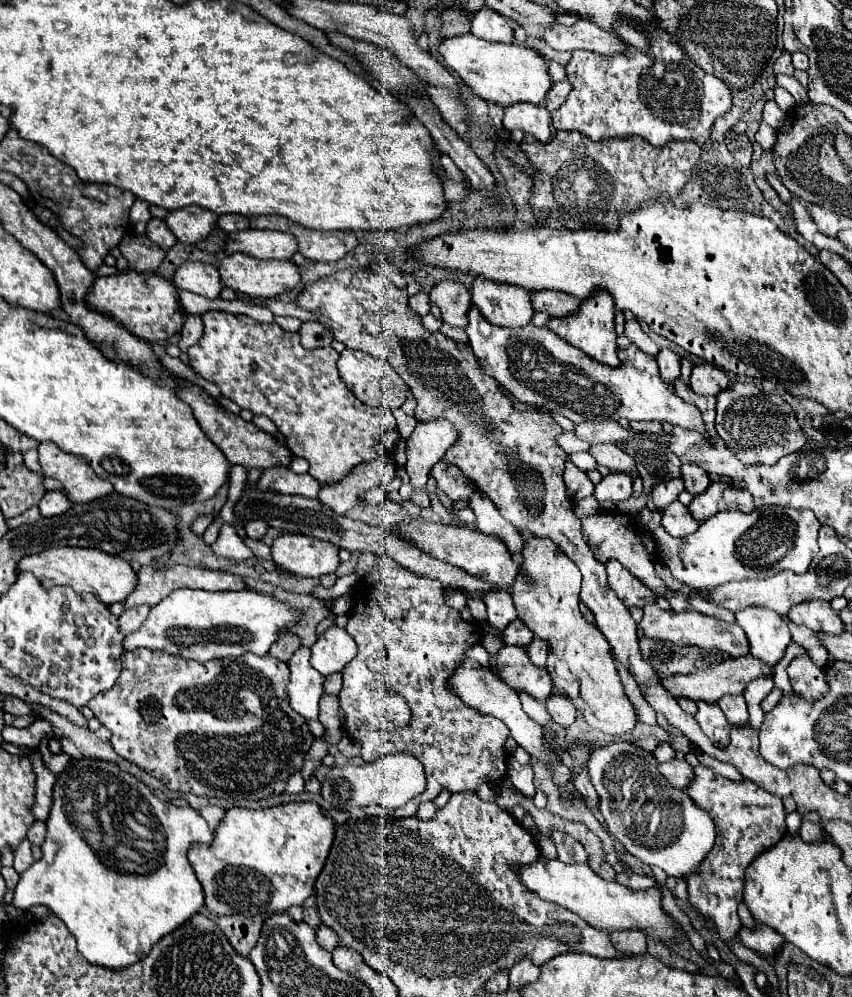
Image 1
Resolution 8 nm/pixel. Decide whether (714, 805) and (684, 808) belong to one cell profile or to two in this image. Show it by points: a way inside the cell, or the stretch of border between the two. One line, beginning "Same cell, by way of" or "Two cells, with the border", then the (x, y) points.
Two cells, with the border (686, 790), (689, 797), (695, 802), (695, 805), (709, 813), (716, 825), (715, 846), (705, 861)

